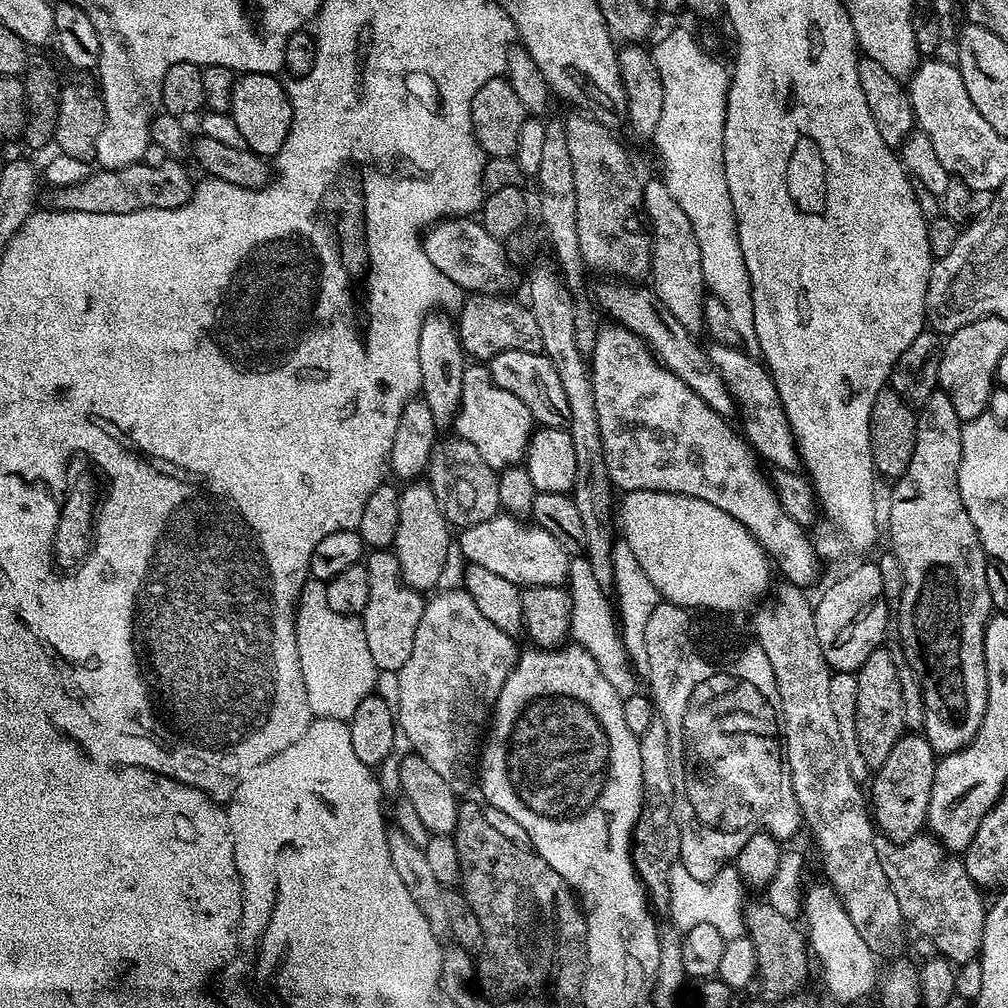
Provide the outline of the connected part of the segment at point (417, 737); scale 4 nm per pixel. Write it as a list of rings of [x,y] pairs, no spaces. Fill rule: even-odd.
[[[463,587],[439,592],[431,597],[433,600],[425,603],[422,622],[418,622],[418,631],[414,633],[414,650],[410,650],[410,658],[406,658],[397,672],[398,704],[394,711],[403,739],[405,736],[412,743],[411,751],[422,757],[426,766],[430,766],[430,770],[436,771],[443,780],[453,786],[461,786],[471,776],[473,779],[482,733],[489,723],[498,694],[516,664],[518,647],[513,637],[498,630],[490,618],[482,615],[474,598],[470,598]]]

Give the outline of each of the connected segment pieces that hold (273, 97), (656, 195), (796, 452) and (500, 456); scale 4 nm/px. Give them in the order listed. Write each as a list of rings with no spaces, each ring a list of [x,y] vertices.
[[[245,72],[237,75],[228,112],[238,125],[238,131],[244,139],[244,148],[265,158],[275,157],[276,152],[286,142],[286,134],[290,132],[292,121],[292,107],[287,90],[275,75],[267,76],[257,72]]]
[[[656,178],[643,185],[642,212],[651,237],[651,290],[686,330],[693,334],[703,333],[706,285],[702,274],[702,254],[698,250],[690,218],[686,218],[686,210],[674,202],[674,194],[666,190],[663,179]]]
[[[713,343],[707,349],[708,358],[722,382],[728,387],[738,409],[738,419],[744,423],[742,435],[752,446],[753,452],[761,461],[776,464],[777,469],[794,472],[801,467],[800,450],[796,446],[796,435],[792,432],[790,422],[786,418],[786,410],[782,406],[782,398],[778,398],[778,390],[774,386],[768,369],[755,355],[749,354],[739,347]]]
[[[472,362],[464,369],[460,406],[456,409],[454,421],[455,435],[470,442],[486,458],[494,469],[519,465],[528,451],[528,440],[534,431],[534,421],[530,410],[510,390],[498,386],[490,378],[487,367],[480,362]]]

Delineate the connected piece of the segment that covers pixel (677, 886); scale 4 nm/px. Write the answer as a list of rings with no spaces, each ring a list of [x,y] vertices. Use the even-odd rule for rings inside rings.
[[[677,862],[670,870],[670,917],[680,927],[681,933],[690,931],[694,926],[705,924],[714,926],[718,934],[722,934],[724,941],[736,939],[745,935],[744,910],[746,899],[746,885],[740,879],[740,872],[734,866],[726,866],[713,880],[699,880],[692,877],[686,870],[686,866]]]

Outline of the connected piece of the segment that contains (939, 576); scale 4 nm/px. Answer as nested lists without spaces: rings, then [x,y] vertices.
[[[934,391],[930,398],[926,398],[924,404],[919,405],[916,412],[916,437],[914,438],[914,454],[910,458],[910,466],[906,466],[904,473],[895,481],[892,488],[892,505],[888,508],[888,536],[892,539],[891,555],[898,558],[904,575],[904,593],[900,599],[900,611],[898,613],[898,627],[900,629],[900,641],[904,647],[904,656],[910,662],[910,666],[920,679],[920,689],[924,695],[924,726],[922,734],[930,742],[930,746],[936,751],[937,757],[949,756],[951,752],[957,752],[965,748],[978,734],[978,726],[982,726],[982,714],[986,714],[986,658],[982,654],[982,640],[984,628],[988,619],[994,615],[992,599],[990,598],[990,586],[986,586],[986,566],[989,557],[984,551],[982,542],[978,538],[978,530],[974,522],[970,522],[970,514],[962,502],[962,494],[958,490],[958,470],[962,462],[962,422],[958,413],[954,411],[954,405],[945,392]]]

